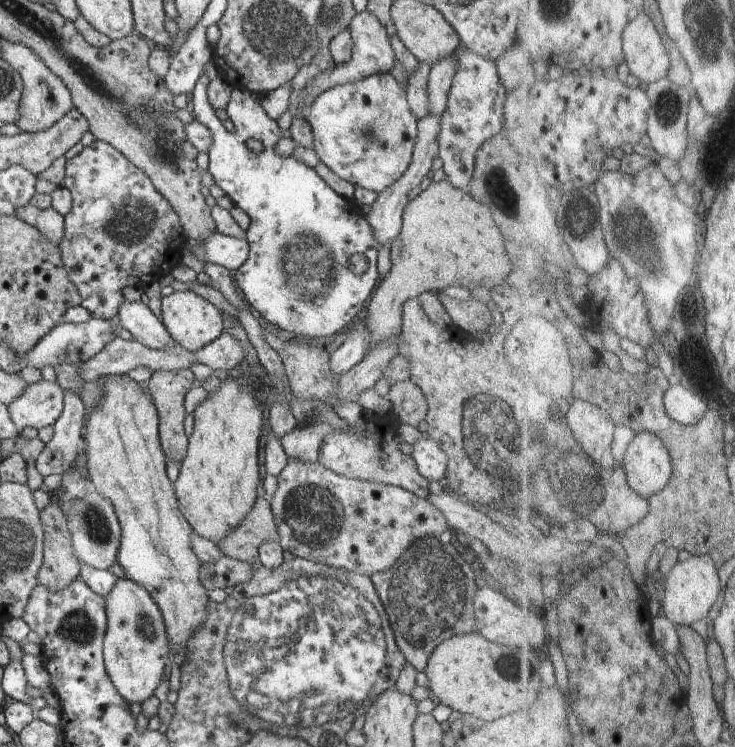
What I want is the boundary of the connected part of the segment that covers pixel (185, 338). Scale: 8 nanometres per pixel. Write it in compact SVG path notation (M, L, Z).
M174 291L161 302L161 322L165 324L171 337L189 351L200 350L216 340L223 332L222 311L194 291Z

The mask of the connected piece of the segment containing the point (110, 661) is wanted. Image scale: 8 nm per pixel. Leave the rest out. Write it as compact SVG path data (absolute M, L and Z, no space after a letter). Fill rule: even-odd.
M116 579L104 598L107 627L103 638L103 659L106 672L130 705L142 703L163 679L170 654L162 613L150 593L130 579Z

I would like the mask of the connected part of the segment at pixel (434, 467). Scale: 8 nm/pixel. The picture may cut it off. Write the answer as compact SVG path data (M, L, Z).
M428 435L412 444L411 457L418 472L429 482L442 480L447 471L447 454Z

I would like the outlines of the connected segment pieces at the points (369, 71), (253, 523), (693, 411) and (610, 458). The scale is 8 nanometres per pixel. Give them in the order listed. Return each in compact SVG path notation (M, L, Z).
M364 10L360 14L355 14L351 21L350 33L354 40L354 48L352 50L352 58L346 64L340 64L334 68L322 71L320 75L314 77L309 85L303 90L303 102L306 110L310 109L313 102L323 93L340 84L352 84L356 81L364 81L368 76L374 74L388 74L391 72L396 61L394 50L392 49L389 36L380 24L378 18L371 14L370 11Z
M257 495L246 518L218 546L224 555L253 562L258 559L259 548L268 541L278 541L279 532L267 496Z
M682 385L672 386L665 401L669 413L680 423L697 425L705 419L710 410L708 402Z
M578 398L569 412L569 421L581 445L596 462L607 469L620 465L613 447L619 425L611 413Z

